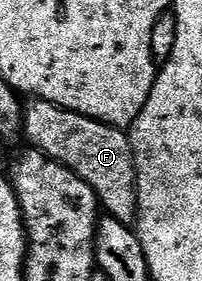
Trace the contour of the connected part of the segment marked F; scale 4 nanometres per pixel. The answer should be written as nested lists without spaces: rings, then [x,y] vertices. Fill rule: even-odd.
[[[32,99],[24,105],[24,132],[25,138],[29,137],[31,148],[40,150],[41,153],[61,161],[67,169],[74,171],[96,193],[101,210],[107,216],[125,223],[136,220],[136,159],[132,151],[129,134],[123,128],[114,125],[103,125],[101,121],[92,121],[88,117],[78,115],[69,109],[58,107],[49,101]]]

